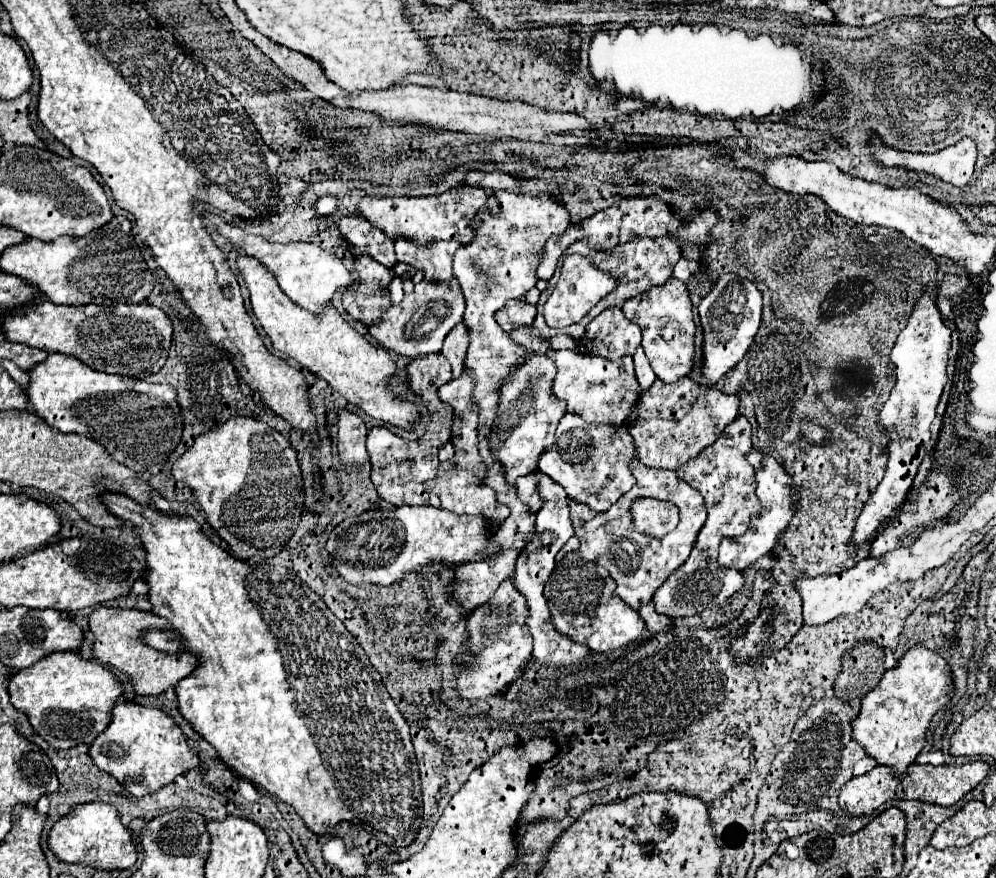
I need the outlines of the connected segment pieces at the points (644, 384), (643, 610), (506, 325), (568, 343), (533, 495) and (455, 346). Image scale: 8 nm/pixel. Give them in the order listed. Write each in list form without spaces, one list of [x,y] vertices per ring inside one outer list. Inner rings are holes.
[[[640,346],[640,348],[636,350],[636,354],[634,354],[634,368],[636,368],[636,378],[638,378],[638,384],[640,384],[642,392],[646,392],[646,390],[654,384],[656,374],[652,372],[650,362],[648,362],[648,358],[644,356],[642,346]]]
[[[652,602],[646,604],[646,606],[640,606],[638,612],[640,612],[640,618],[646,622],[646,628],[648,628],[652,634],[656,634],[656,632],[664,630],[666,626],[670,626],[670,618],[658,614],[658,612],[654,610],[654,604],[652,604]]]
[[[522,300],[508,302],[496,314],[496,320],[500,320],[500,326],[504,328],[504,332],[512,332],[512,330],[522,328],[522,326],[532,326],[534,318],[536,318],[536,308],[522,302]]]
[[[558,334],[558,336],[554,336],[554,338],[550,338],[550,346],[554,348],[554,350],[560,350],[560,348],[576,348],[576,342],[570,338],[570,336],[566,336],[566,334]]]
[[[528,474],[528,476],[518,478],[516,488],[518,488],[520,500],[524,504],[528,504],[530,510],[542,508],[542,500],[540,500],[540,494],[538,494],[538,478],[536,478],[536,474]]]
[[[460,322],[444,340],[442,354],[452,364],[452,376],[460,377],[462,374],[462,360],[466,358],[466,346],[468,346],[468,330],[466,324]]]

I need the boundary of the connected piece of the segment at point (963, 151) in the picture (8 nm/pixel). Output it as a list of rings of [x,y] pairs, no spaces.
[[[962,138],[958,144],[948,146],[936,154],[910,154],[910,152],[900,152],[888,146],[882,146],[880,140],[872,142],[874,148],[874,156],[884,164],[884,166],[902,166],[908,170],[916,170],[916,172],[928,172],[934,178],[940,178],[944,182],[950,182],[954,186],[966,186],[972,172],[974,172],[974,162],[976,162],[976,144],[970,138]]]

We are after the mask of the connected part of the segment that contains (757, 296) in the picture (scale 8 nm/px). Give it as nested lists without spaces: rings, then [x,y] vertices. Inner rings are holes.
[[[724,274],[714,284],[710,294],[700,302],[698,314],[700,314],[702,332],[704,332],[702,376],[710,384],[716,384],[730,368],[734,368],[744,358],[746,350],[750,348],[756,336],[756,330],[760,326],[762,294],[750,280],[740,278],[736,274]]]

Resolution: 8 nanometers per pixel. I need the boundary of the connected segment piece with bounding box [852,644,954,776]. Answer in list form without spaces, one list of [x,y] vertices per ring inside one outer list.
[[[918,644],[910,648],[900,664],[888,670],[878,686],[862,698],[860,714],[852,720],[852,738],[878,766],[892,768],[894,776],[904,774],[926,744],[926,728],[932,716],[948,704],[952,694],[948,664],[936,652]]]

